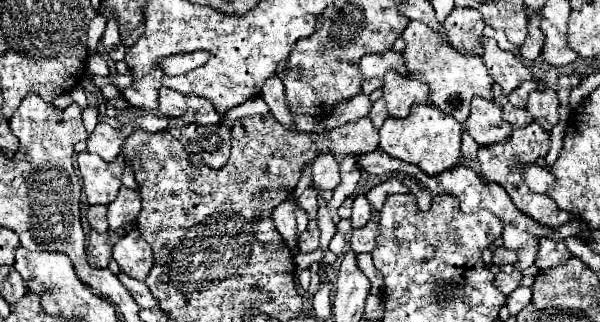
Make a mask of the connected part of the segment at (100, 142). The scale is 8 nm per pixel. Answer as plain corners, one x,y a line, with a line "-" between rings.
124,123
120,129
112,125
96,125
96,131
88,137
88,151
100,155
104,161
114,161
120,155
120,145
132,131
132,123

